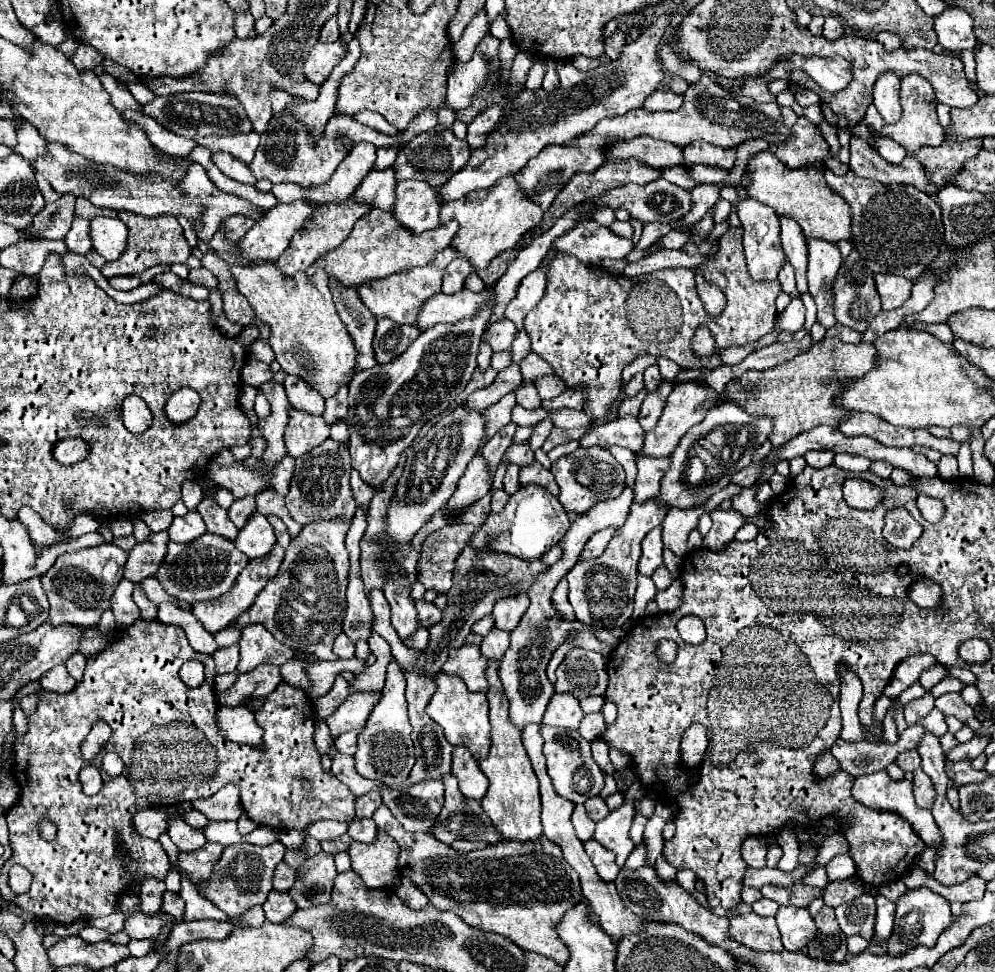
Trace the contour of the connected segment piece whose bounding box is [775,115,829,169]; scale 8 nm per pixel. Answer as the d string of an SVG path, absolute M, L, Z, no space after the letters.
M803 115L791 127L791 137L785 143L779 143L775 155L787 167L803 167L813 161L825 161L829 157L829 145L819 135L817 127Z

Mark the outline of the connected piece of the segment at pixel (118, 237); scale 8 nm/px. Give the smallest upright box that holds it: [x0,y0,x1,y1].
[91,217,127,261]

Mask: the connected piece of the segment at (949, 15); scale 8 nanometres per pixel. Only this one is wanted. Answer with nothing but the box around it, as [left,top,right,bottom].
[935,7,977,51]

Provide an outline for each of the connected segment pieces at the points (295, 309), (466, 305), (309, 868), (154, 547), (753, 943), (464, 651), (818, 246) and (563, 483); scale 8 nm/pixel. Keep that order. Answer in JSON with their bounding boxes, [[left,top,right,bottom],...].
[[197,227,355,399],[417,289,487,331],[289,853,337,907],[123,531,169,585],[729,913,783,951],[441,645,489,693],[807,239,841,329],[551,447,625,515]]

